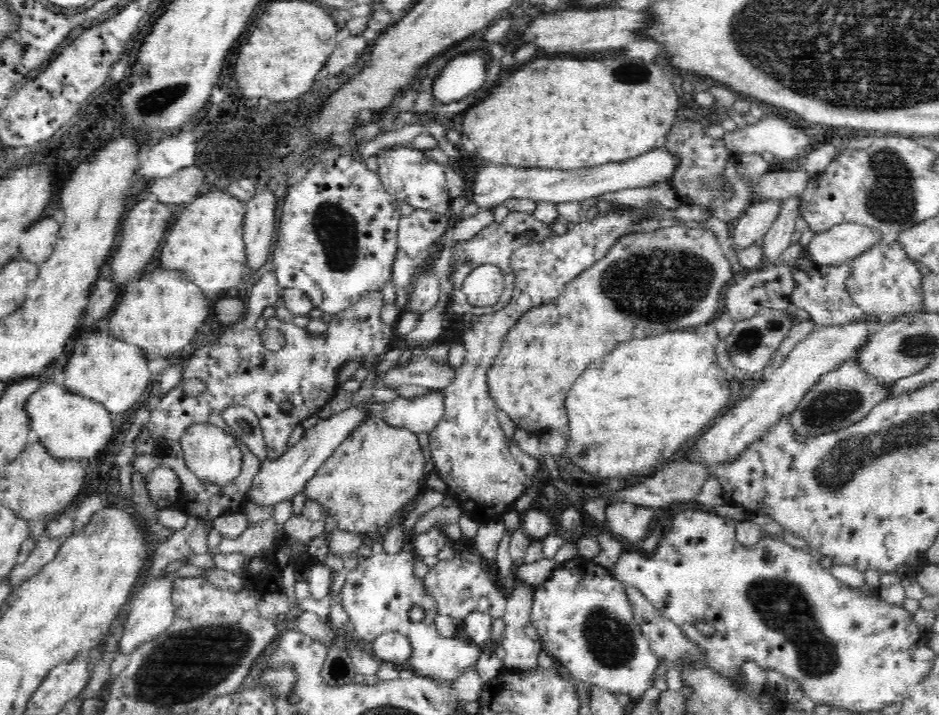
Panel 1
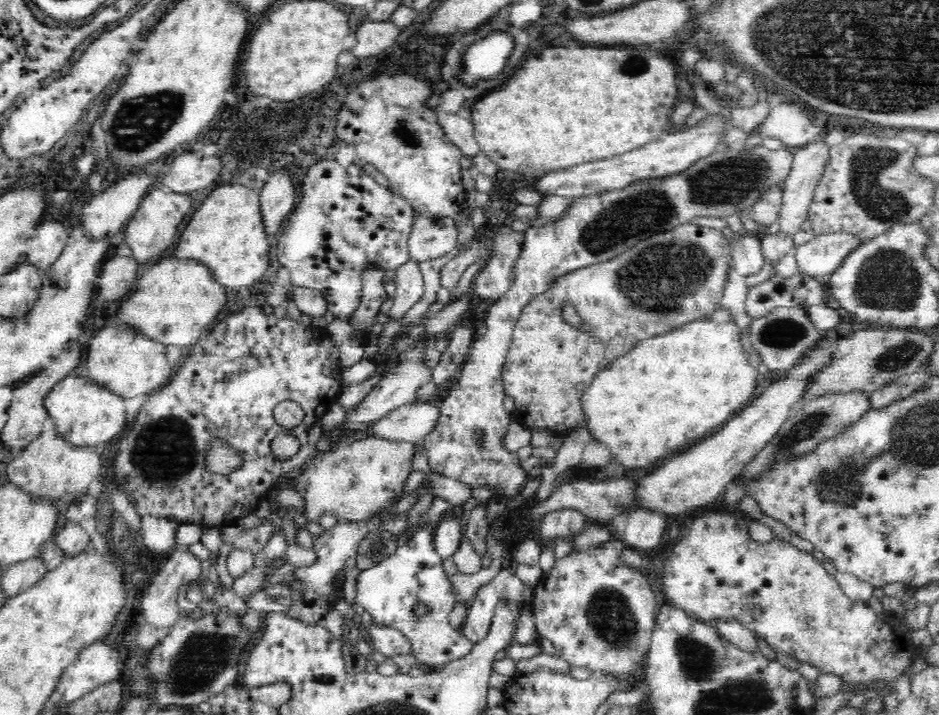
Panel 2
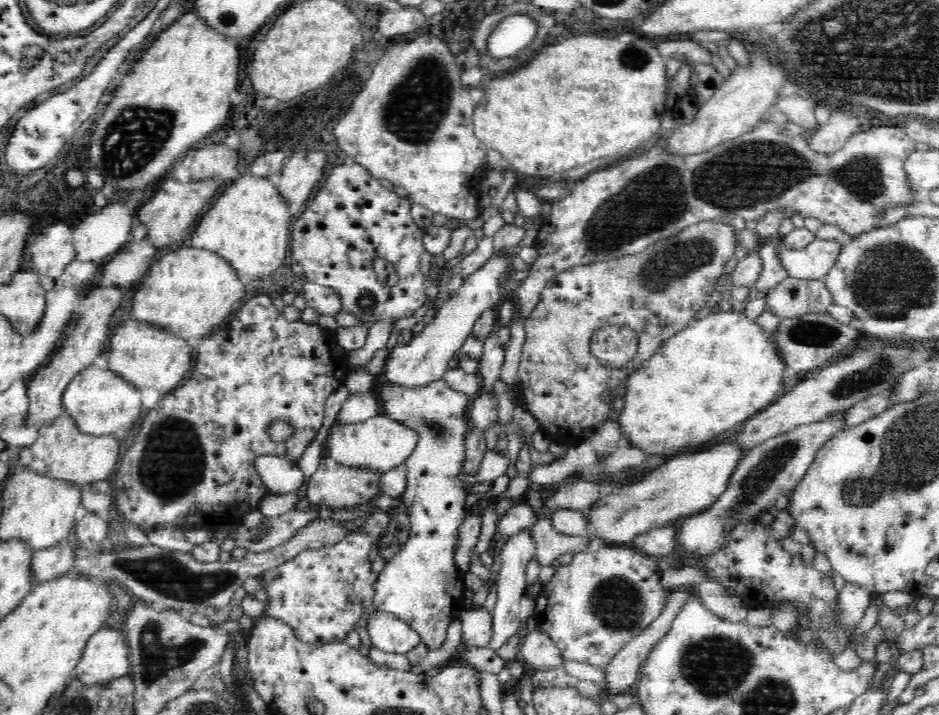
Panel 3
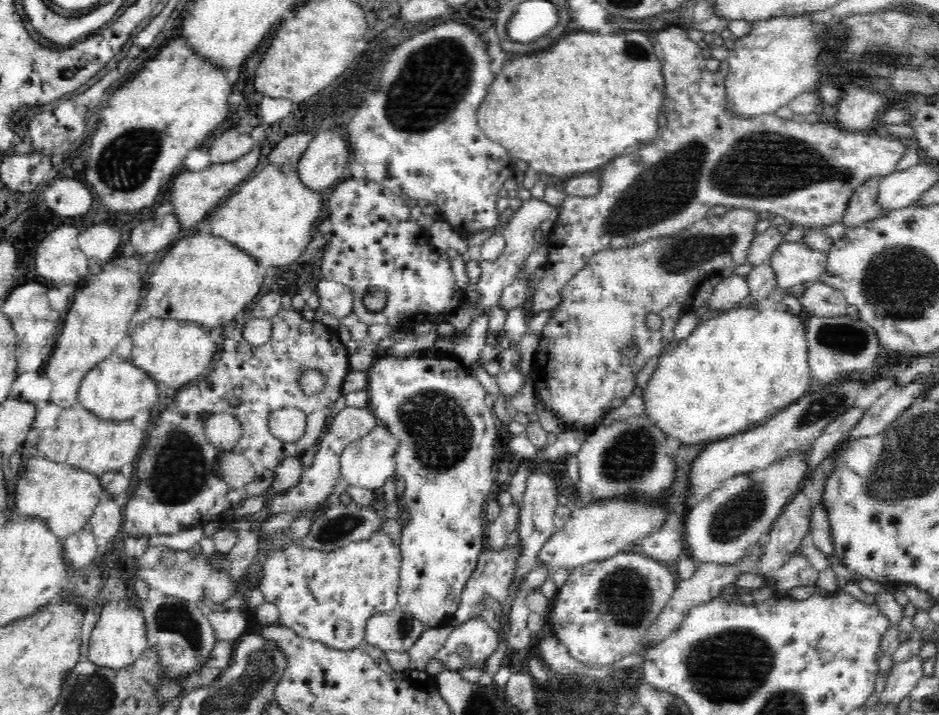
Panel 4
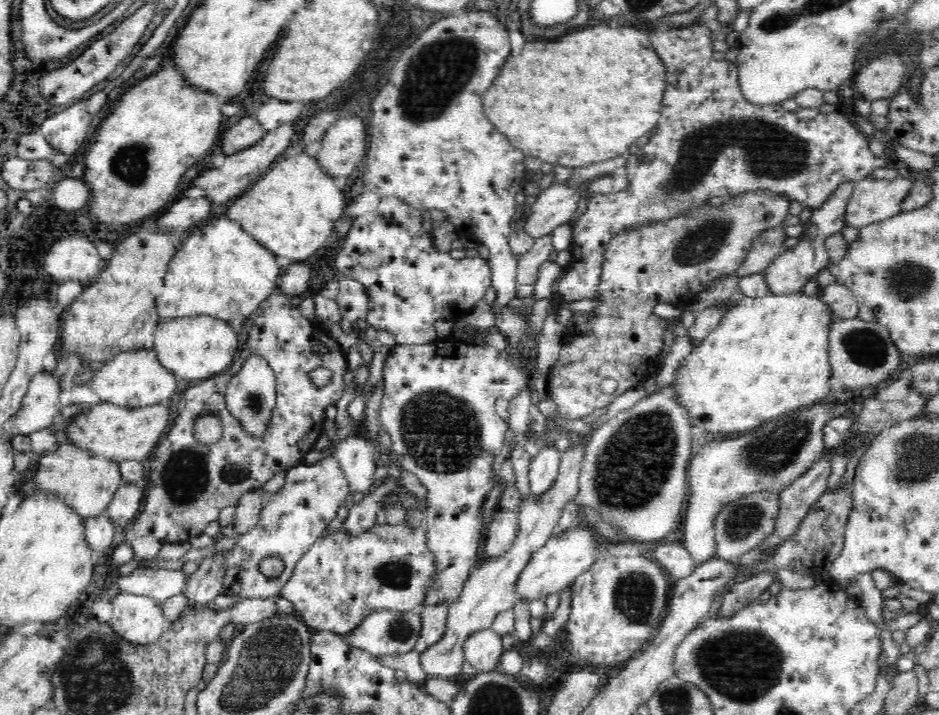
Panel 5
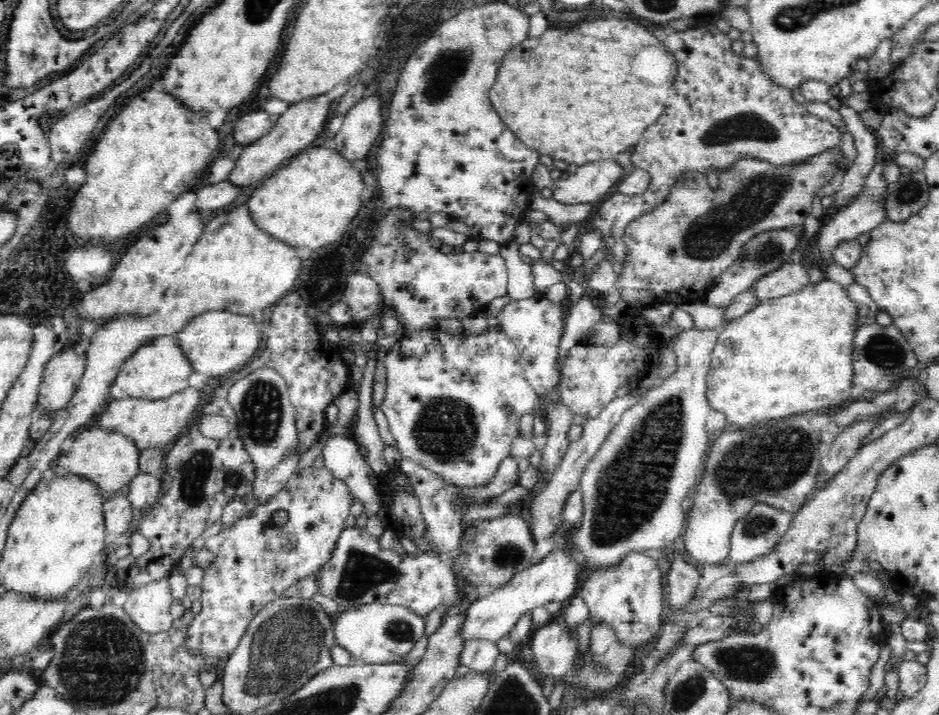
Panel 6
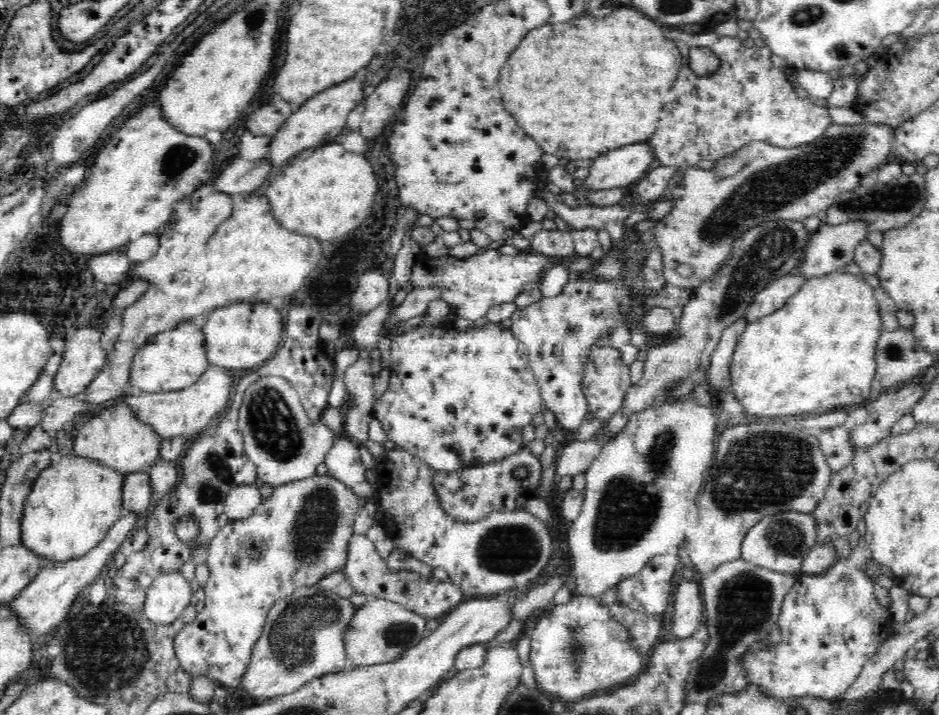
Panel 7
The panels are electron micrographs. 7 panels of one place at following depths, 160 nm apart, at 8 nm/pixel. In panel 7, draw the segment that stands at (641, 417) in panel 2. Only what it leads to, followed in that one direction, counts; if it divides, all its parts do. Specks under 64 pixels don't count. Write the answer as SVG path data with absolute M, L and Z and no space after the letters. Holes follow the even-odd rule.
M844 270L805 281L800 291L782 308L750 321L738 336L727 368L729 392L750 416L788 416L858 406L869 398L874 379L874 345L882 323L874 299L874 288L862 275Z

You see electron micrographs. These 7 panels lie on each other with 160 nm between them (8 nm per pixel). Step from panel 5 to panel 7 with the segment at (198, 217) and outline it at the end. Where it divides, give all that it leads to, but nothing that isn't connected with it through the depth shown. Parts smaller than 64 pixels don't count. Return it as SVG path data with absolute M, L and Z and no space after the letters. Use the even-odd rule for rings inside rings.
M236 157L214 180L214 192L240 200L256 190L268 178L270 170L271 166L261 159L244 160Z

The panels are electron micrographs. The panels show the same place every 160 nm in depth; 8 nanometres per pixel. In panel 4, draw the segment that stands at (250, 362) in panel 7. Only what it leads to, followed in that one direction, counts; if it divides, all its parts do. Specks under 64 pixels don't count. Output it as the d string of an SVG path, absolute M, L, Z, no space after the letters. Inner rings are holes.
M153 317L134 326L130 330L130 340L132 340L129 359L131 364L146 373L148 379L154 381L156 386L162 384L176 389L203 378L211 370L211 360L218 346L209 331L200 329L194 324Z

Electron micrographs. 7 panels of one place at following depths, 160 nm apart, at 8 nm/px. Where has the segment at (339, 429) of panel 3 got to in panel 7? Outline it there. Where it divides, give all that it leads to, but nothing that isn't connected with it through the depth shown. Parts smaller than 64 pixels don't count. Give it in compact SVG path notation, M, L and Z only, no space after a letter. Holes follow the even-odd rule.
M339 435L323 461L327 474L349 486L356 496L364 496L372 504L379 504L377 485L366 479L366 468L359 455L360 444L355 440Z

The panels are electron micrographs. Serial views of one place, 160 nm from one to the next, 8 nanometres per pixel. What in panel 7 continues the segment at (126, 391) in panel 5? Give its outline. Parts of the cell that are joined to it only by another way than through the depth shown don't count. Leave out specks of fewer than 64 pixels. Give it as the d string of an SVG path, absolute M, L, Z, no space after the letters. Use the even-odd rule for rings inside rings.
M180 324L174 331L155 335L136 351L131 360L129 385L136 393L176 392L190 387L206 372L208 362L203 352L202 328L191 324Z

